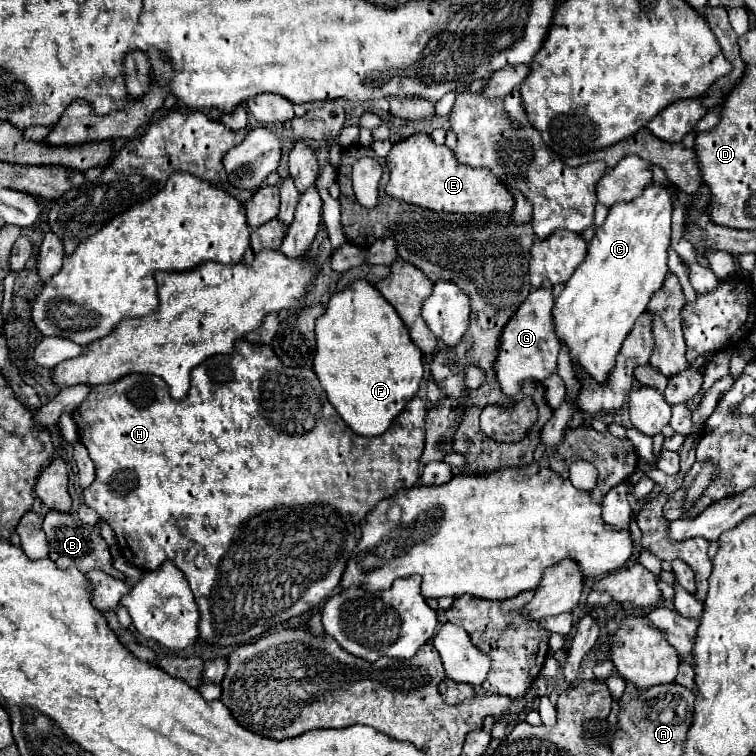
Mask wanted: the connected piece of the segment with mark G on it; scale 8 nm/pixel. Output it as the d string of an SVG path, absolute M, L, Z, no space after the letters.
M548 280L542 282L542 288L532 290L530 296L522 302L518 312L512 316L510 324L506 324L500 340L500 352L496 360L496 376L506 396L514 396L520 388L520 382L526 378L544 380L556 370L556 358L560 350L560 342L552 324L552 284Z

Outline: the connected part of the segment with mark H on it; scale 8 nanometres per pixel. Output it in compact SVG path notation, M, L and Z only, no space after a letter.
M238 340L232 354L218 354L202 362L192 370L190 390L186 400L176 402L168 396L168 386L158 376L146 374L128 374L116 382L94 386L86 400L74 412L80 442L86 446L94 466L96 466L96 480L84 490L86 506L94 508L98 516L108 522L114 530L118 550L122 558L140 568L140 570L154 570L162 560L172 560L188 578L190 588L194 592L198 610L200 610L200 642L214 644L214 646L238 646L262 636L264 632L274 630L282 622L300 616L314 606L322 604L326 598L338 592L340 580L350 558L352 546L352 524L364 520L368 512L382 500L398 490L406 490L416 486L420 478L420 456L424 450L424 416L426 416L426 402L414 396L394 424L376 438L364 438L352 432L344 420L338 416L334 406L328 402L326 392L322 390L314 370L310 368L286 368L278 356L274 354L272 346L250 344L248 340Z

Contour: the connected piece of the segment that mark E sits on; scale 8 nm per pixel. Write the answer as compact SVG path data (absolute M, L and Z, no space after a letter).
M414 134L396 142L386 156L386 164L390 168L390 182L386 184L386 192L396 200L456 214L512 212L514 208L512 194L488 168L470 168L458 162L456 154L446 146L436 146L430 134Z

